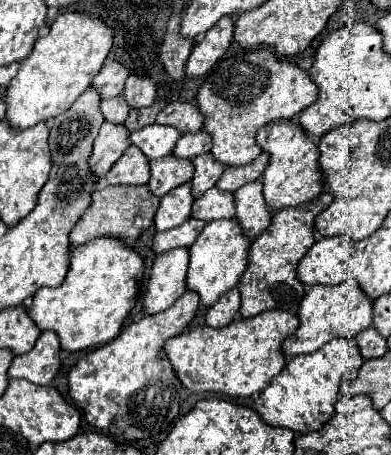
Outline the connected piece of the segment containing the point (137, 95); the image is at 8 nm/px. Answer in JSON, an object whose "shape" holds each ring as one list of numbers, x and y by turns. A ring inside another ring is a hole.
{"shape":[[130,75,126,79,126,87,122,93,124,101,132,107,132,109,142,109,154,103,156,99,156,85,152,79,148,77,140,77,140,75]]}

